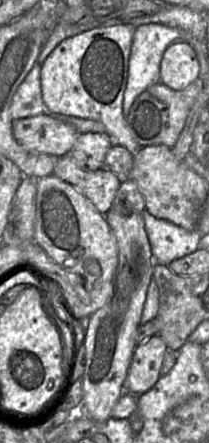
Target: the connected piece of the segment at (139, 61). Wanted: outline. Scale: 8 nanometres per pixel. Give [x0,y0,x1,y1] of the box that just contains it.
[123,23,187,117]

